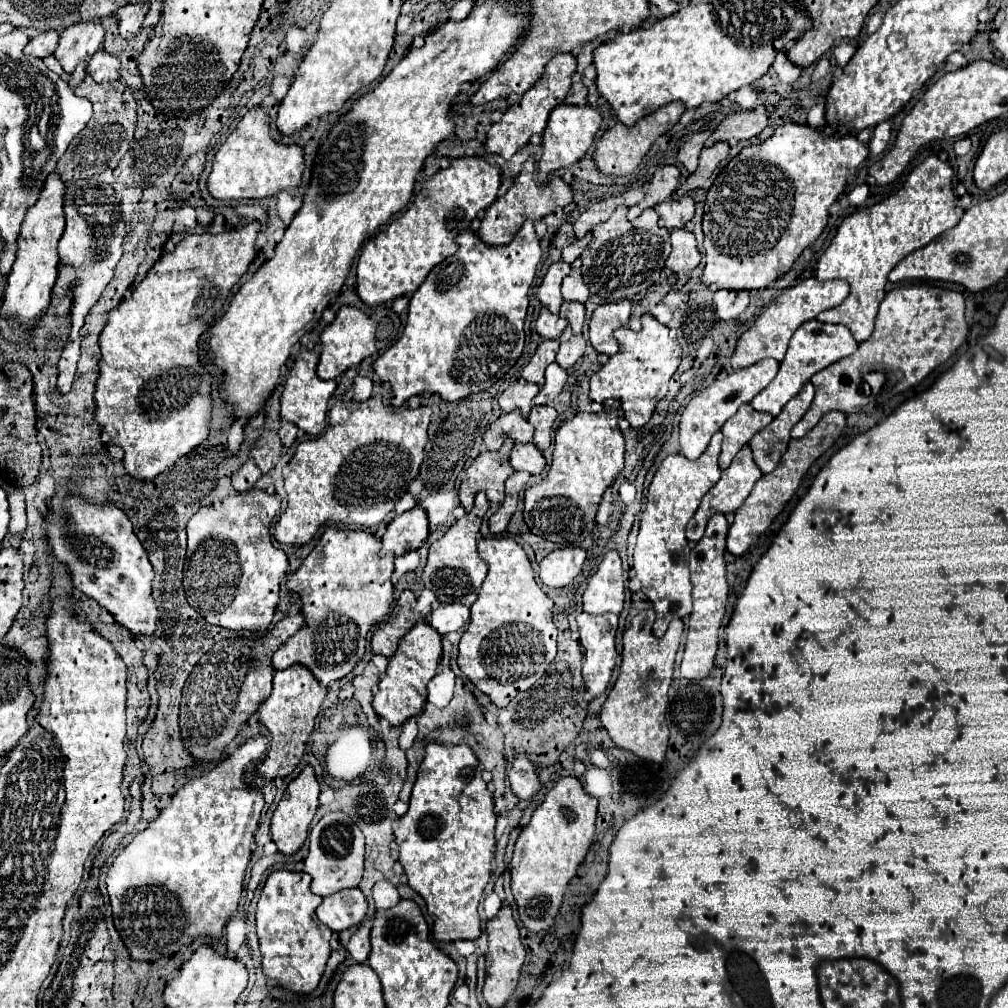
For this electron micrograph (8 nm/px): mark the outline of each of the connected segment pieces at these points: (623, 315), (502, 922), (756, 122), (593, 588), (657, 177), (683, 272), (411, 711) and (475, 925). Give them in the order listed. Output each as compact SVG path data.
M626 299L596 307L590 319L590 343L598 353L614 355L618 351L614 331L628 323L630 309L632 309L632 303Z
M504 905L498 911L498 915L486 923L486 933L488 933L488 955L486 955L488 973L486 973L482 997L488 1003L488 1007L502 1007L516 987L520 967L526 957L526 951L524 951L520 935L518 935L518 925L516 925L516 921L512 917L512 909L508 905Z
M758 105L752 111L738 111L724 117L724 121L716 127L716 131L710 135L706 145L728 141L728 139L750 139L762 133L762 129L768 125L768 115L764 105Z
M618 551L604 555L598 571L590 577L584 591L584 611L590 615L616 613L620 615L624 605L624 571Z
M666 165L662 169L658 169L652 177L652 181L648 183L648 189L646 189L646 197L636 203L634 207L630 207L628 211L628 219L636 219L644 209L648 207L656 207L658 203L670 199L670 195L674 193L676 185L678 185L678 179L680 179L680 169L676 165Z
M672 229L670 233L672 253L666 259L666 267L670 267L678 277L678 289L690 279L692 271L700 263L700 251L696 249L696 239L686 229Z
M416 623L408 635L398 643L396 653L388 659L386 675L378 683L378 693L374 695L374 711L388 719L390 725L402 725L406 719L416 717L426 703L426 685L436 675L438 661L442 655L442 637L428 623Z
M426 745L424 759L418 769L418 777L410 795L410 809L398 819L394 837L398 843L398 861L404 867L408 885L422 895L428 907L428 915L434 917L432 935L436 941L478 939L480 917L478 901L490 879L490 861L494 857L494 803L488 785L480 779L482 767L468 745Z

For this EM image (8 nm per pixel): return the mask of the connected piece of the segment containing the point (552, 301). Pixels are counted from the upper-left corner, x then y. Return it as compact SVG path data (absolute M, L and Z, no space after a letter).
M558 261L558 263L552 263L542 285L538 287L538 299L544 307L548 307L552 313L558 313L560 305L562 305L562 293L560 293L560 285L562 285L562 279L570 273L570 265L564 263L564 261Z

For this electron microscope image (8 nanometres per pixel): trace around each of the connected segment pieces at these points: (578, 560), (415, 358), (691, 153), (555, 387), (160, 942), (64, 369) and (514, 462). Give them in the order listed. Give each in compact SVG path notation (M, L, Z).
M560 547L540 561L540 581L548 587L566 587L580 575L584 561L582 547Z
M524 221L518 237L502 247L492 247L480 241L474 231L464 231L456 237L460 249L456 255L444 259L428 273L426 281L410 299L410 315L402 337L374 361L376 375L392 385L394 403L404 403L412 395L424 391L438 393L446 401L458 401L470 393L478 393L504 377L522 355L524 347L524 319L528 311L528 289L536 275L536 265L542 259L540 239L534 223Z
M708 131L704 133L696 133L692 139L688 139L680 151L678 151L678 161L688 169L688 173L692 173L696 167L698 167L698 157L700 157L700 151L704 147L704 141L708 139Z
M558 363L548 365L546 383L540 387L540 393L534 397L534 405L552 403L552 399L562 391L564 383L566 383L566 369L562 369Z
M254 735L218 767L196 779L190 779L172 797L170 805L164 807L144 831L136 833L136 837L114 859L112 867L108 869L106 889L110 895L114 925L134 959L160 959L162 955L176 953L180 947L192 943L198 937L222 937L222 929L240 901L242 881L252 853L250 845L264 807L262 791L250 787L244 781L244 775L250 765L264 757L266 747L266 737Z
M84 179L74 181L66 185L64 195L64 213L66 213L66 229L58 243L60 263L70 265L76 271L76 277L72 281L70 293L72 293L72 329L70 337L66 341L66 347L62 351L62 357L58 361L58 389L62 395L70 393L76 373L76 363L80 359L80 339L78 331L84 325L84 319L92 305L100 299L104 287L114 275L114 269L122 257L122 243L126 235L126 223L120 213L120 203L114 195L114 189L110 185L104 185L96 179Z
M516 443L510 453L510 465L514 471L528 471L530 475L538 475L542 473L546 461L534 443Z

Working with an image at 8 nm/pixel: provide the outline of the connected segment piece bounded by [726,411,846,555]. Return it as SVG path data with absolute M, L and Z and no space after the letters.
M830 411L830 413L826 413L826 415L818 421L818 425L816 425L806 437L802 437L802 439L792 439L792 441L788 443L788 449L786 449L786 453L782 455L780 465L778 465L772 473L760 477L760 479L756 481L752 493L748 495L748 499L740 505L740 509L736 509L736 519L734 519L734 523L730 525L730 531L728 531L728 537L726 537L726 549L728 549L732 555L742 555L742 553L760 537L760 533L764 533L764 531L770 527L772 519L784 509L784 505L788 503L788 499L790 499L790 497L794 495L794 491L798 489L800 479L802 479L804 473L808 471L808 467L810 467L826 449L832 447L832 443L840 437L840 433L842 433L844 427L846 427L846 415L840 413L840 411Z

